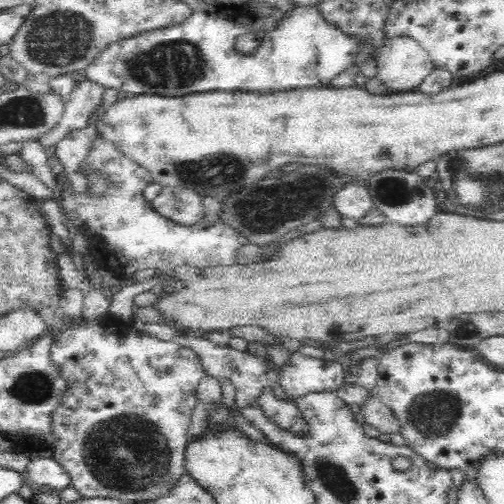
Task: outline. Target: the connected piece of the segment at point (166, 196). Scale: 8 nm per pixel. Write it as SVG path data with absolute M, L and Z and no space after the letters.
M164 186L151 205L162 216L186 226L196 224L205 215L203 198L185 188Z

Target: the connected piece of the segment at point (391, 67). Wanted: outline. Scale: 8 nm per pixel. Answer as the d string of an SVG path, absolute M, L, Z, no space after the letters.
M410 36L387 37L376 54L378 80L388 87L389 92L406 93L416 91L420 82L435 68L430 55Z

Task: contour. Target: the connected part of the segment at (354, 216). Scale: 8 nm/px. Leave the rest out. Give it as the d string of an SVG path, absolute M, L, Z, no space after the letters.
M345 180L333 193L331 206L344 218L358 221L370 212L372 201L368 189L361 182Z

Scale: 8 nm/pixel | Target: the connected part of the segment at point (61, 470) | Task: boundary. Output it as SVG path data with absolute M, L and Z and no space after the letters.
M34 456L27 466L28 478L43 490L58 493L71 484L71 476L65 468L52 457Z

